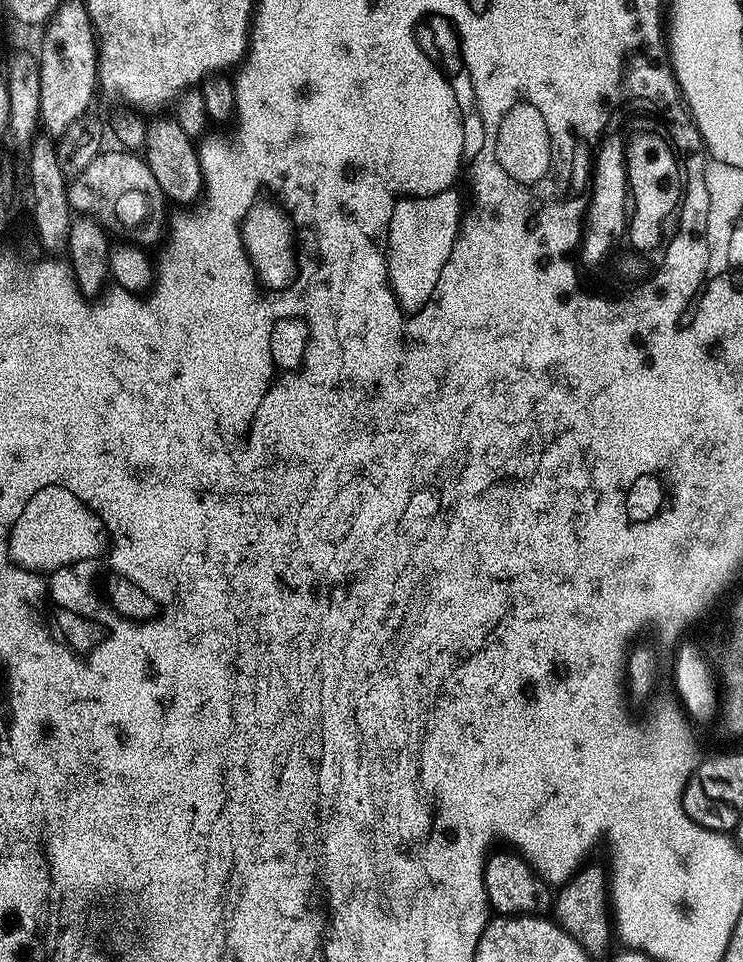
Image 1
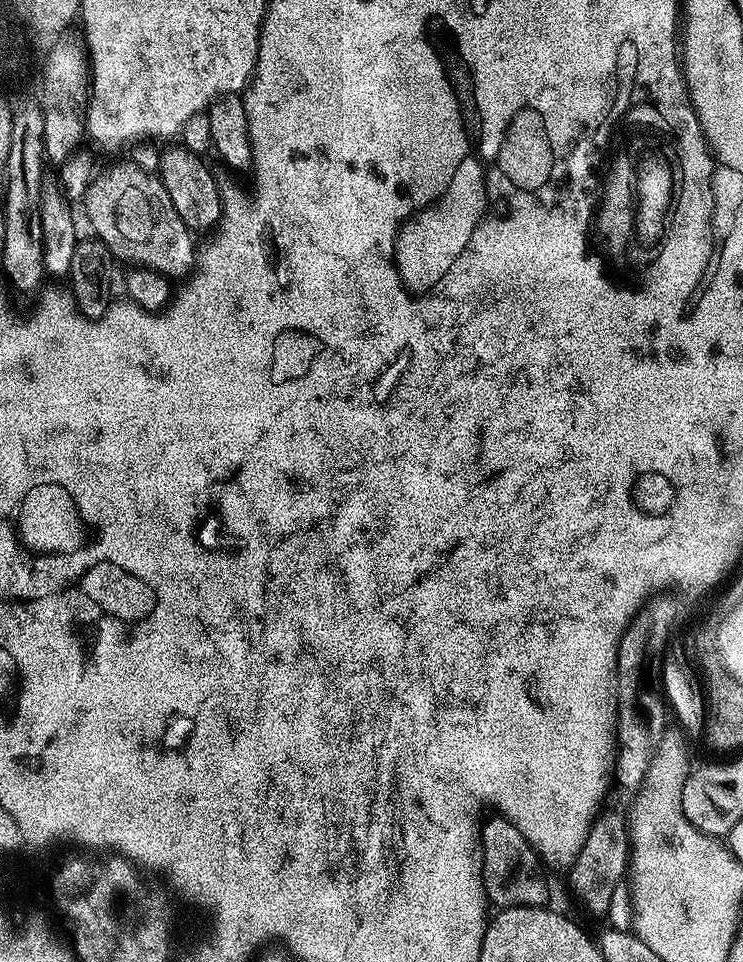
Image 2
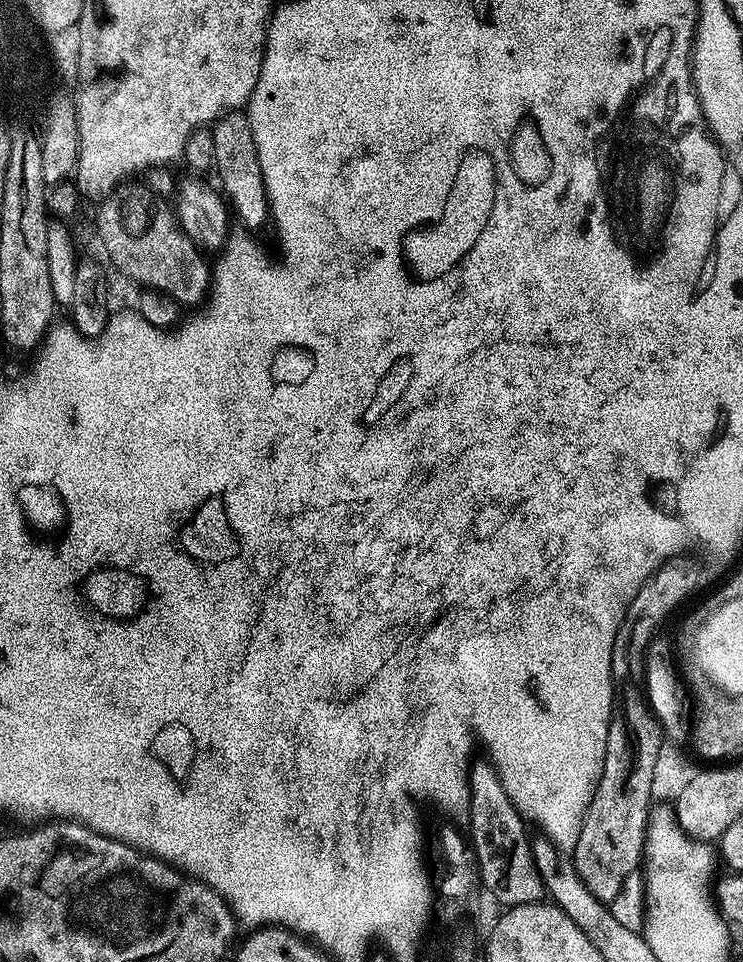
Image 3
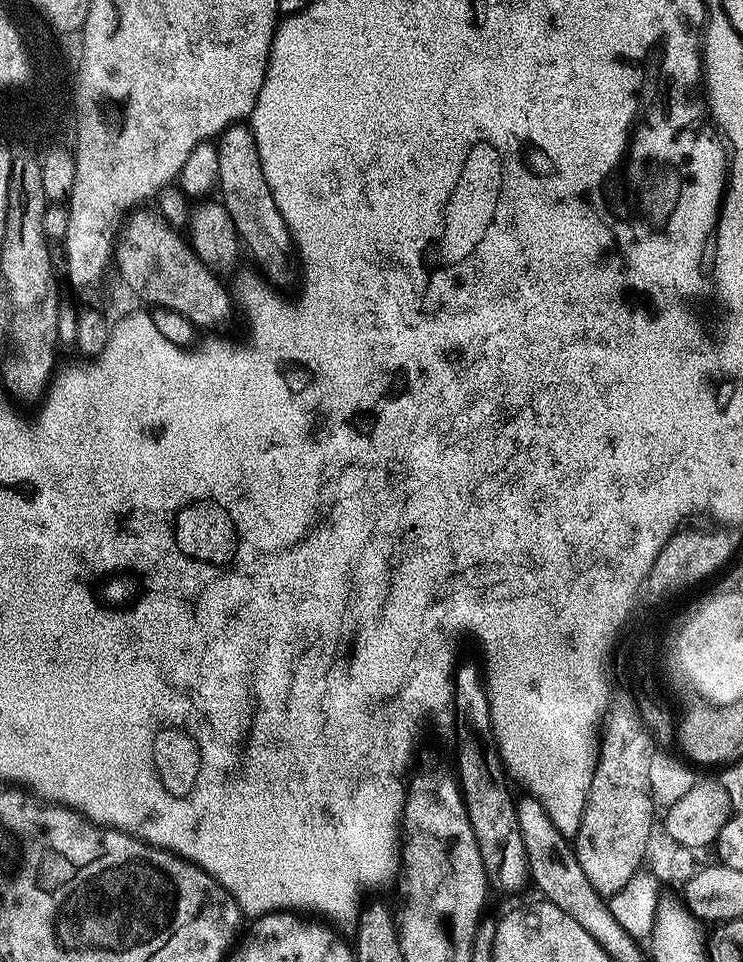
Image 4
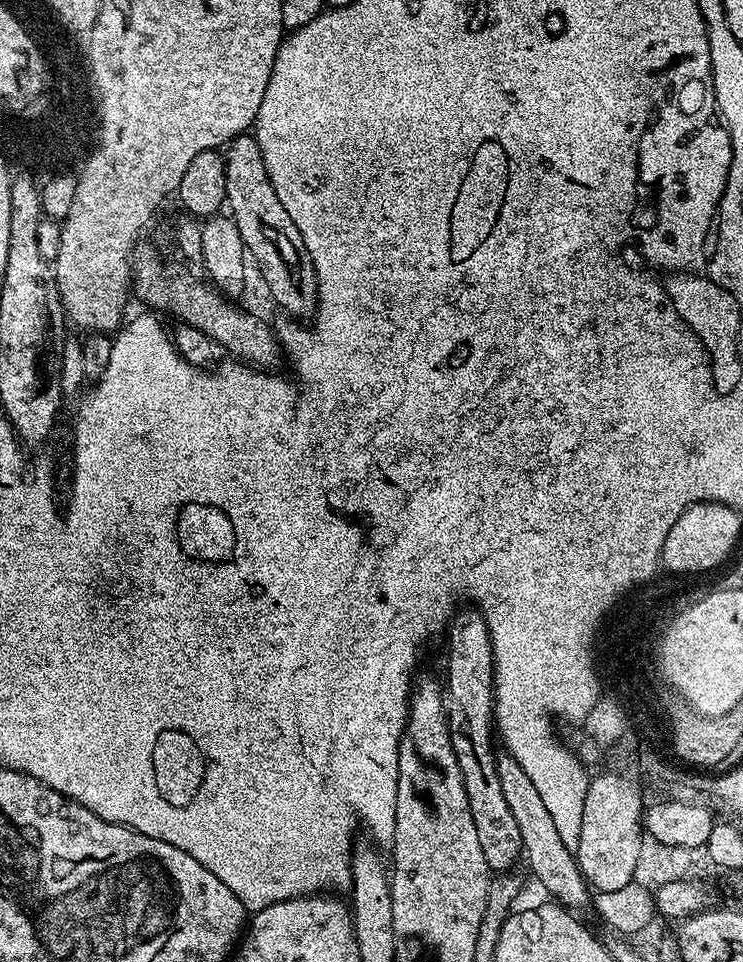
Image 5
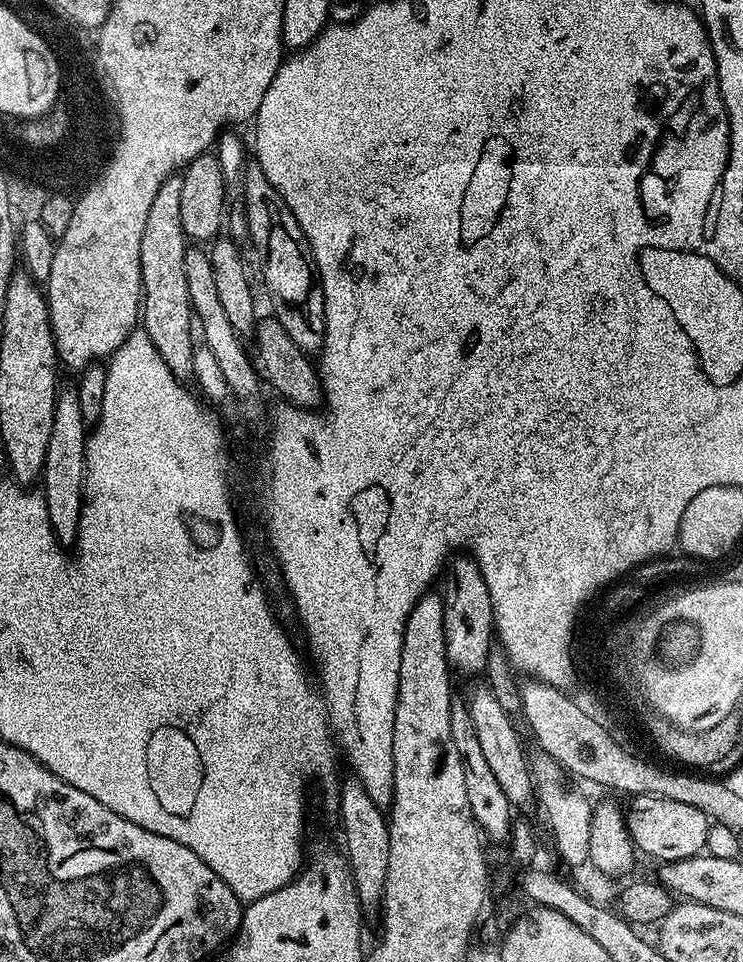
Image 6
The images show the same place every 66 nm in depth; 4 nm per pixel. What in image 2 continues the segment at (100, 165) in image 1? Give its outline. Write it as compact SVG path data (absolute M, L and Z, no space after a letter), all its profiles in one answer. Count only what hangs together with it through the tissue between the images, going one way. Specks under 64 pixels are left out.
M112 164L105 172L93 175L82 203L94 236L111 248L117 261L130 260L169 277L185 275L193 267L193 235L178 218L178 210L174 210L174 202L170 202L170 194L155 171L147 172L136 164Z

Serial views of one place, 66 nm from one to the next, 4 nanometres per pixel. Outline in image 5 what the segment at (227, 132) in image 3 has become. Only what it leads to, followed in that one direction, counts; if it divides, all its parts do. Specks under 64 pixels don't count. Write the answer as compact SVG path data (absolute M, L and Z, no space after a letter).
M245 134L229 140L222 155L226 166L226 208L238 226L238 234L242 234L247 255L256 259L260 276L273 302L282 311L289 312L292 318L311 317L316 310L314 268L302 242L302 234L298 234L298 226L290 222L290 214L286 214L278 194L274 194L255 135Z

